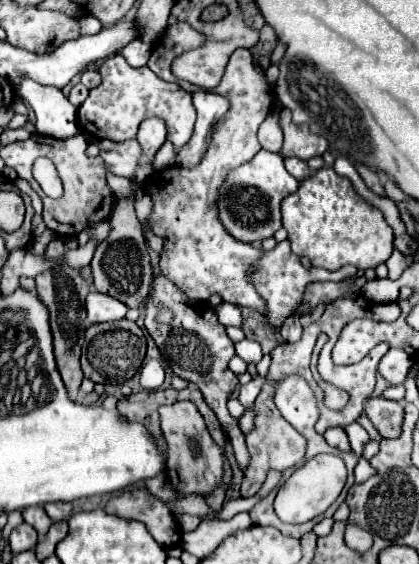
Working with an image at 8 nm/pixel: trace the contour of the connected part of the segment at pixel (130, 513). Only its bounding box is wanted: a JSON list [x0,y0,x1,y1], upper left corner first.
[105,490,181,548]

